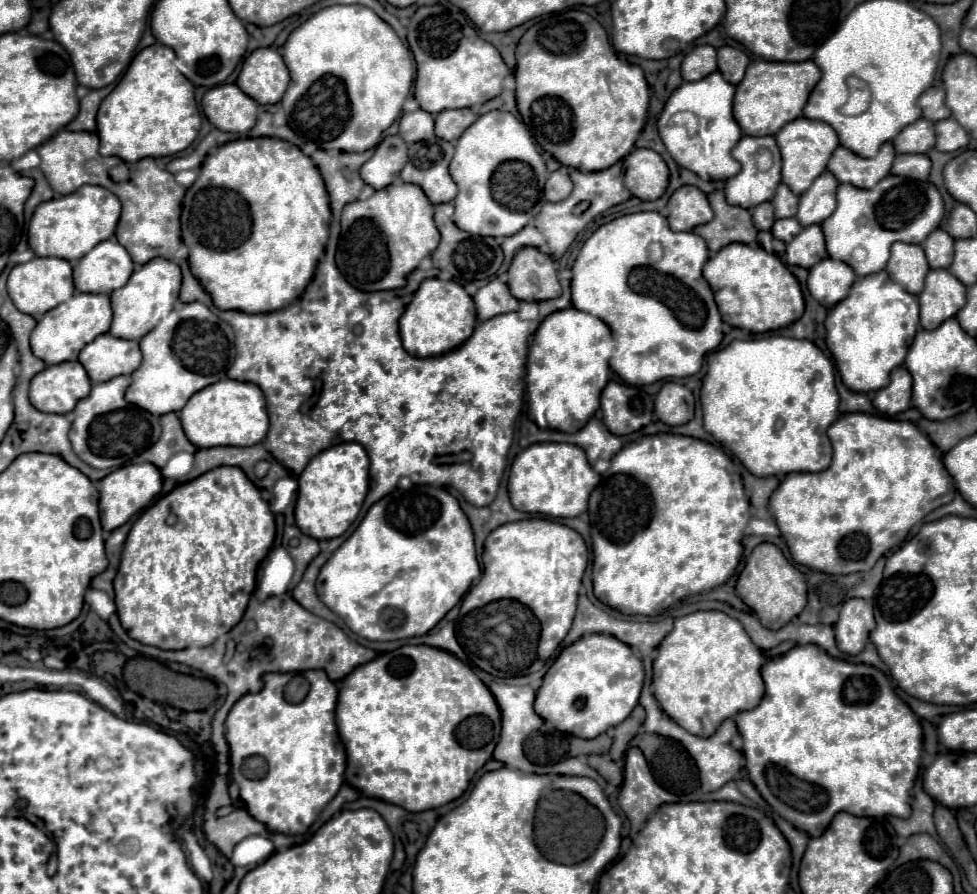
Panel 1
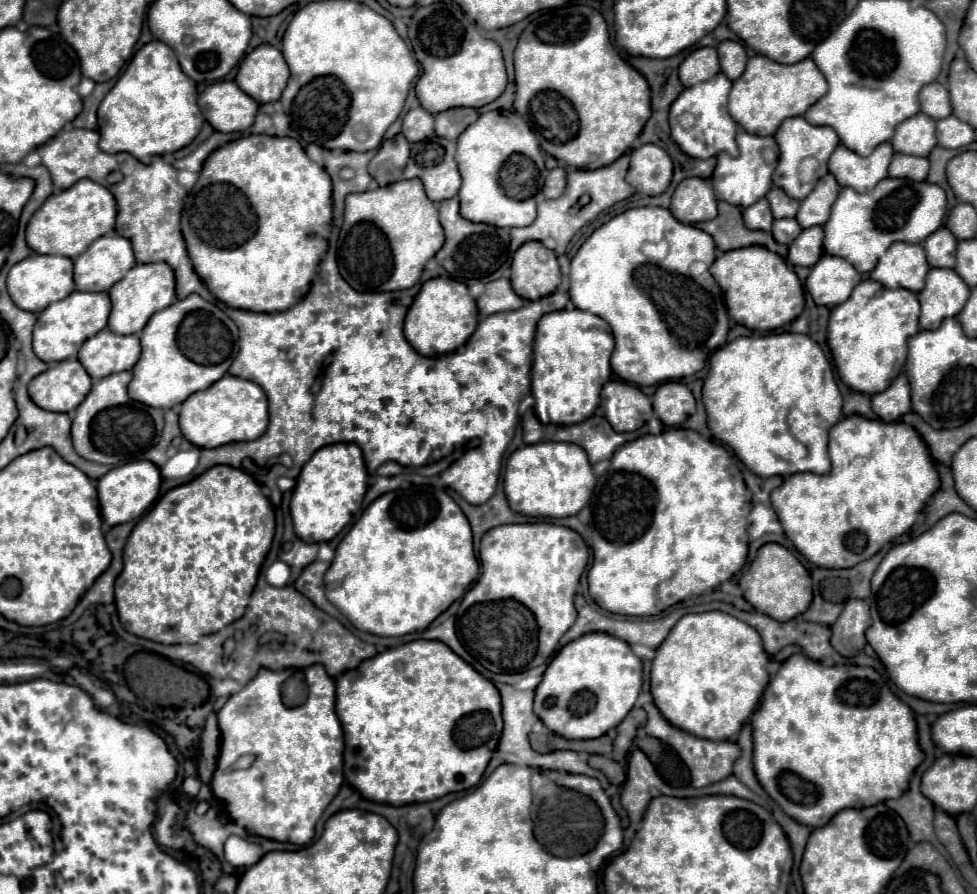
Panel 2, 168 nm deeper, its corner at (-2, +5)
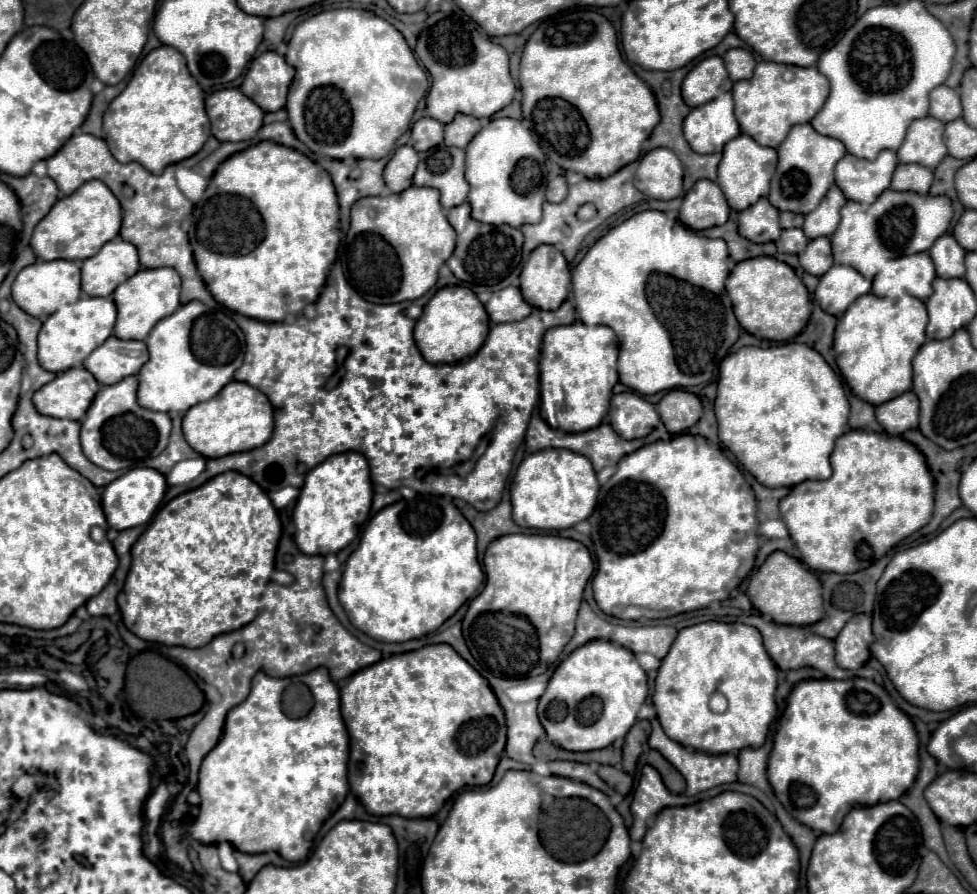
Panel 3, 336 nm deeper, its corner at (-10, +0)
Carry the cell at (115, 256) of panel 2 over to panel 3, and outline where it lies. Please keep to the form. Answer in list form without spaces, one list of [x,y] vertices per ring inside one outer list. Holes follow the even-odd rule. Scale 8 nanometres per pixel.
[[[117,236],[105,243],[97,255],[83,261],[81,289],[91,297],[109,297],[123,279],[129,279],[139,269],[135,245]]]

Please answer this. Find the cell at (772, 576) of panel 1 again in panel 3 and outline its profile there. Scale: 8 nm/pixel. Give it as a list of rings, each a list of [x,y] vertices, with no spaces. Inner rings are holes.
[[[775,551],[767,557],[767,561],[751,577],[747,595],[755,609],[769,615],[779,625],[811,625],[825,615],[819,579],[807,569],[805,563],[789,557],[783,551]]]

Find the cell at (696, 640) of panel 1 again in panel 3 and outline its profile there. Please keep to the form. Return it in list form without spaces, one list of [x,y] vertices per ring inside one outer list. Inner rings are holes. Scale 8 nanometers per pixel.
[[[707,621],[685,627],[675,637],[657,673],[653,703],[663,731],[677,743],[707,753],[733,753],[743,747],[761,747],[765,743],[769,723],[777,713],[775,689],[777,667],[767,655],[759,631],[743,623]]]

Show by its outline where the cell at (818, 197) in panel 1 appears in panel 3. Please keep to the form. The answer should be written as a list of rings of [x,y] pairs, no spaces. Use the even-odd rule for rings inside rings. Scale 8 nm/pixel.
[[[831,187],[827,191],[827,195],[823,197],[823,201],[819,203],[819,207],[811,213],[805,215],[805,223],[803,223],[803,233],[809,239],[815,237],[829,237],[835,233],[837,225],[839,225],[839,209],[847,203],[843,191],[839,191],[839,187]]]

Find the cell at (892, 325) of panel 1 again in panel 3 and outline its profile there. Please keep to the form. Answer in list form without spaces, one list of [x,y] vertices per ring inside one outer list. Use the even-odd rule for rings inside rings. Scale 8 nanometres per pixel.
[[[873,293],[861,295],[843,313],[835,327],[835,359],[841,375],[853,393],[879,405],[903,391],[911,389],[911,359],[915,351],[925,343],[927,309],[917,297],[905,295],[901,299],[885,299]]]

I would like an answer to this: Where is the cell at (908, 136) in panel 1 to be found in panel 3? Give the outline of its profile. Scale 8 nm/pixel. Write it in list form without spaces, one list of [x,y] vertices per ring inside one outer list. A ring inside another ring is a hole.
[[[931,117],[913,121],[907,129],[903,145],[897,149],[899,163],[919,163],[935,169],[947,155],[947,147],[943,143],[943,127],[943,123]]]

